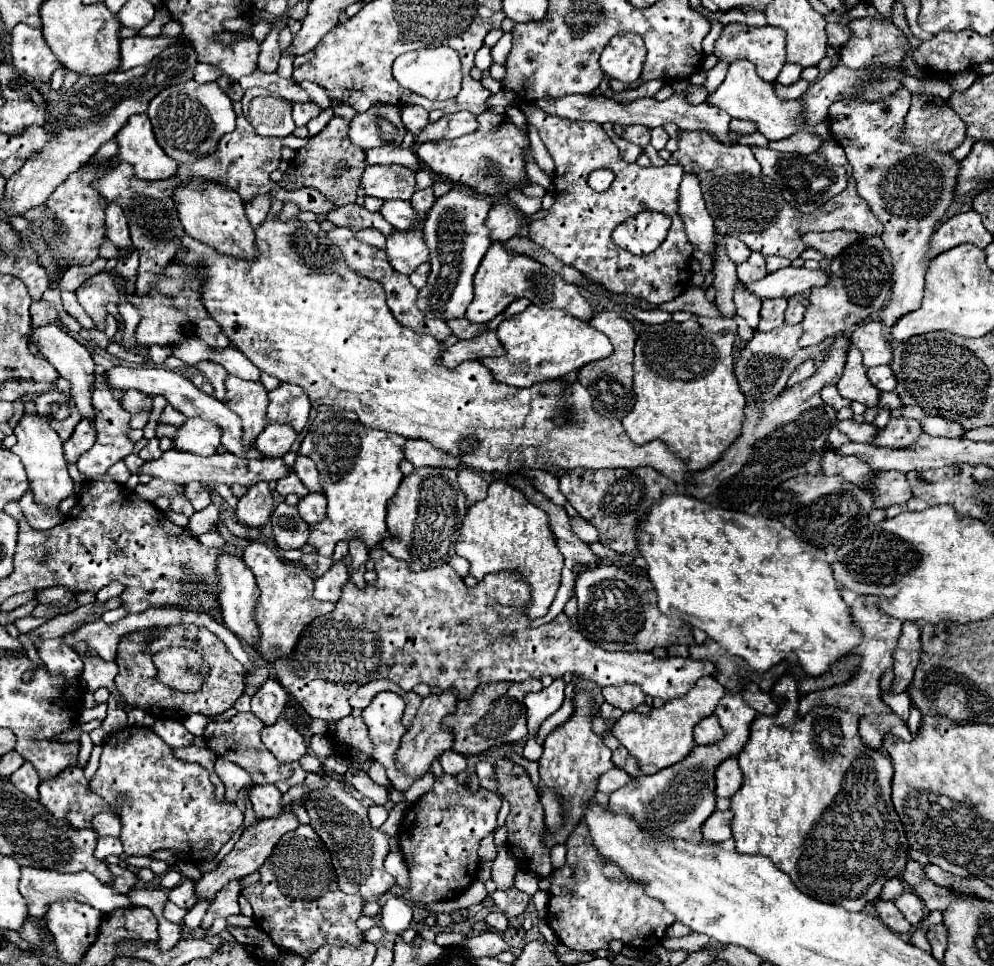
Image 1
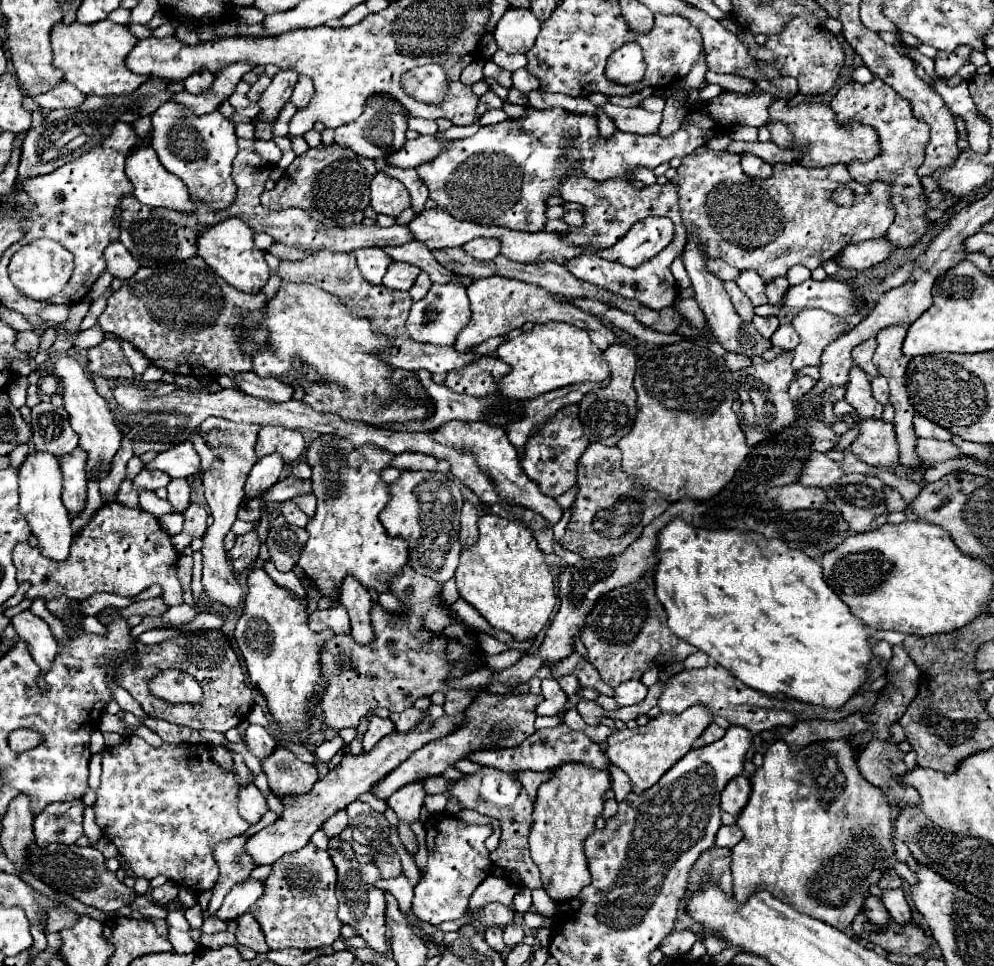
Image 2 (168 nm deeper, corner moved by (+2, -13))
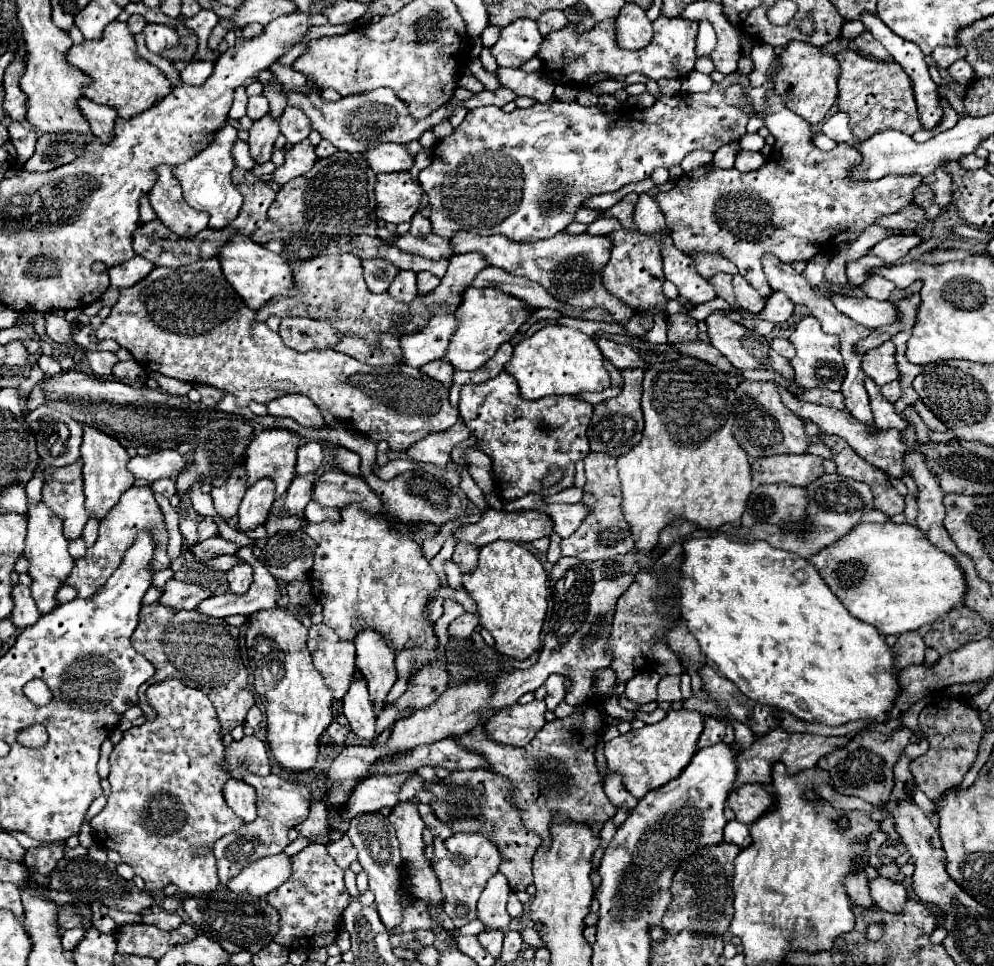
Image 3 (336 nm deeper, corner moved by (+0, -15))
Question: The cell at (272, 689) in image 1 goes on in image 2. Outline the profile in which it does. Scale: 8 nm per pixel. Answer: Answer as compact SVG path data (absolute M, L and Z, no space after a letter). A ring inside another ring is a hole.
M250 725L246 731L244 731L244 745L248 747L248 751L256 757L256 759L264 759L268 757L274 749L276 749L276 743L274 739L270 737L270 733L262 727L262 725Z

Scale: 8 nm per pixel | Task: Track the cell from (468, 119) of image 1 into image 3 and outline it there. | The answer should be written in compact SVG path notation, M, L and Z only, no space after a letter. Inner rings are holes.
M384 143L380 147L370 147L370 151L366 151L364 157L366 161L370 161L370 167L374 167L376 173L410 171L414 165L414 157L408 153L406 145L398 143Z

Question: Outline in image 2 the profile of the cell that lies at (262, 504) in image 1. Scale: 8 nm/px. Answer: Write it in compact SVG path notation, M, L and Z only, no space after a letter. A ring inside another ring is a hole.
M256 531L242 535L236 539L234 547L228 551L228 557L232 559L232 567L236 573L244 573L250 569L250 565L258 559L258 549L260 549L260 541Z

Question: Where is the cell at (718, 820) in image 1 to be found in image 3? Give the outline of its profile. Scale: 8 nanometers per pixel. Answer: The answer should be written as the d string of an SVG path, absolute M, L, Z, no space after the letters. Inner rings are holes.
M728 821L724 827L724 843L734 843L738 847L748 847L752 843L752 837L748 833L748 825L742 825L740 821Z

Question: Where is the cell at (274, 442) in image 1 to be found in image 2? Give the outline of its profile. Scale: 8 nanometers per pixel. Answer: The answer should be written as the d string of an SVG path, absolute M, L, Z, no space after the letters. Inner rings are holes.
M272 453L272 455L262 457L252 467L252 471L248 475L248 481L244 485L246 499L256 499L256 497L260 497L260 493L266 493L280 479L282 469L284 469L284 463L282 463L280 455Z

